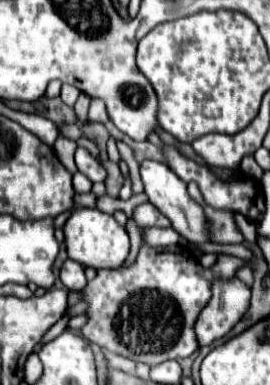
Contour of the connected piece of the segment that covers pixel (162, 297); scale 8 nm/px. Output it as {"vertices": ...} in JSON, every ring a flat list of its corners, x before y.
{"vertices":[[142,239,141,251,131,267,101,269,83,289,89,301,89,321,81,333,99,347,147,365,189,357,197,351,193,323,211,299,211,283,215,279,233,279,239,267,253,269,253,263,221,253,217,265,203,267,189,249,151,249]]}

